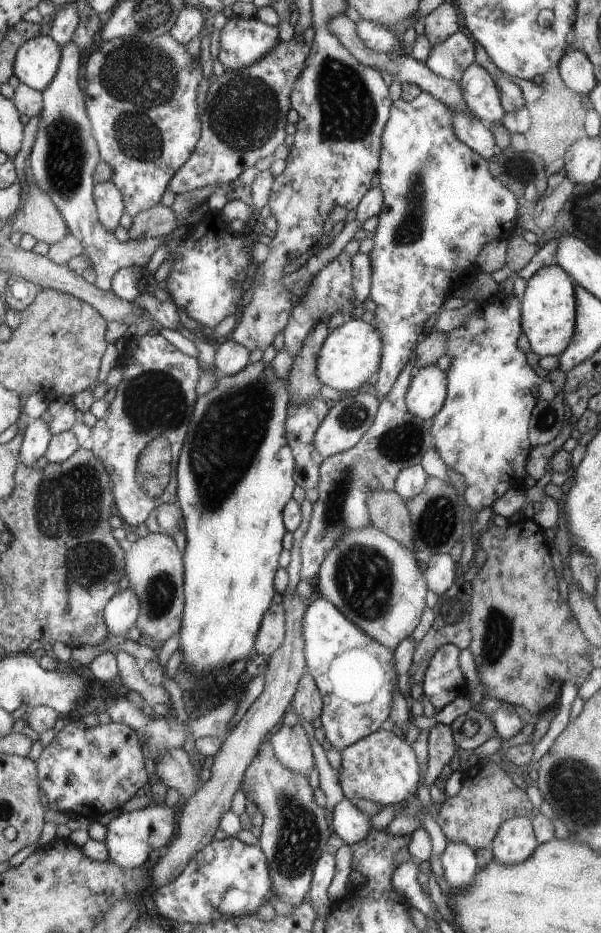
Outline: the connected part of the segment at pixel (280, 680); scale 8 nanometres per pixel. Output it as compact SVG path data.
M295 590L290 594L283 592L281 606L284 612L285 632L281 644L267 658L264 670L264 687L260 695L251 703L235 726L221 739L219 750L212 757L210 776L206 782L182 801L179 807L180 824L177 825L177 838L161 853L153 870L153 888L173 882L175 877L186 867L193 855L213 839L218 828L219 817L230 809L231 799L240 786L241 778L249 760L257 754L259 744L281 723L291 698L295 692L299 678L306 672L304 662L303 636L301 636L301 620L305 616L307 606Z

